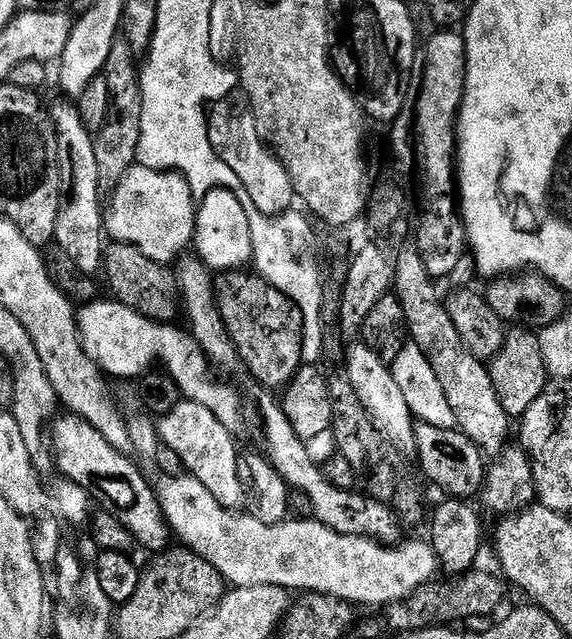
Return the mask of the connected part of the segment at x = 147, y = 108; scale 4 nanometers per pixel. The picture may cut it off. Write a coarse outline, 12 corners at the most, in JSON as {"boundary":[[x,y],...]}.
{"boundary":[[156,18],[136,164],[202,200],[238,180],[207,105],[239,86],[206,31]]}

